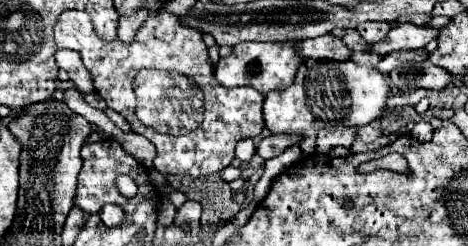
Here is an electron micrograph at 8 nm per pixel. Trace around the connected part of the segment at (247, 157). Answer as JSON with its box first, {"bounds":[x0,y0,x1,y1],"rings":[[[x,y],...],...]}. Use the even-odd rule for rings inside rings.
{"bounds":[237,139,255,161],"rings":[[[241,139],[237,143],[237,159],[241,161],[251,161],[251,157],[255,155],[255,147],[253,147],[253,141],[251,139]]]}

